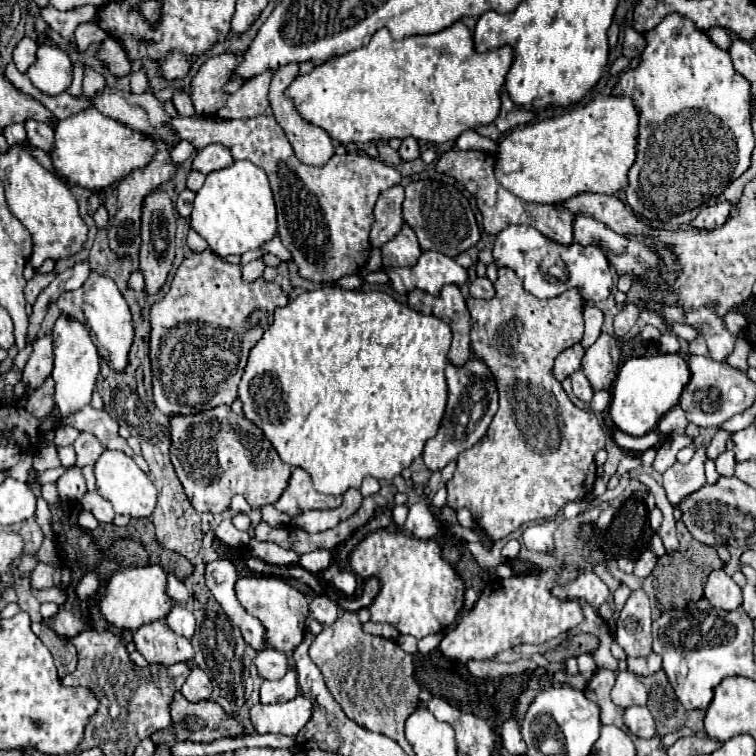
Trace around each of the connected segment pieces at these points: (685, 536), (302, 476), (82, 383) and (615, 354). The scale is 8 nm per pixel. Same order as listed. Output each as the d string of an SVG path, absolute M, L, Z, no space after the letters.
M677 522L677 536L679 536L679 552L675 554L665 554L663 558L659 558L655 570L653 570L653 586L657 592L657 602L661 604L661 608L671 610L671 608L683 608L687 602L697 602L703 596L703 584L707 582L707 576L713 570L721 570L723 562L717 556L717 550L713 546L701 544L697 542L689 530L685 528L683 522Z
M295 468L289 478L289 486L281 494L281 498L275 502L275 508L279 512L285 512L287 516L295 516L295 512L301 512L301 510L337 508L337 506L341 506L341 502L343 502L341 496L319 494L313 488L311 476L305 470Z
M61 314L57 318L51 336L53 336L53 352L55 352L55 368L53 368L55 406L53 406L51 414L47 418L43 418L39 424L39 442L37 442L39 450L53 444L55 432L57 432L63 418L79 412L83 406L89 404L93 388L95 388L95 378L99 374L99 360L101 360L87 328L79 320L75 320L67 314Z
M605 332L583 356L583 372L589 378L593 390L609 388L617 376L619 364L621 364L621 350L617 346L617 340Z

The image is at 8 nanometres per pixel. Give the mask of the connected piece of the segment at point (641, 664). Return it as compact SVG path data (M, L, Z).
M651 652L645 658L627 658L627 664L629 664L629 672L637 676L651 676L661 670L661 656Z

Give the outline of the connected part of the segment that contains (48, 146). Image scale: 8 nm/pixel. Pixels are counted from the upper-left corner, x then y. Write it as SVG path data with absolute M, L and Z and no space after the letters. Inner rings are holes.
M27 120L25 122L27 130L27 140L31 146L41 148L43 152L51 152L55 148L55 132L53 126L47 122L37 122L37 120Z

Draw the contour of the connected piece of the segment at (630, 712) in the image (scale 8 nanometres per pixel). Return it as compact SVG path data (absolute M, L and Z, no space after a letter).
M629 706L625 708L625 726L639 738L651 738L655 734L655 724L647 706Z

